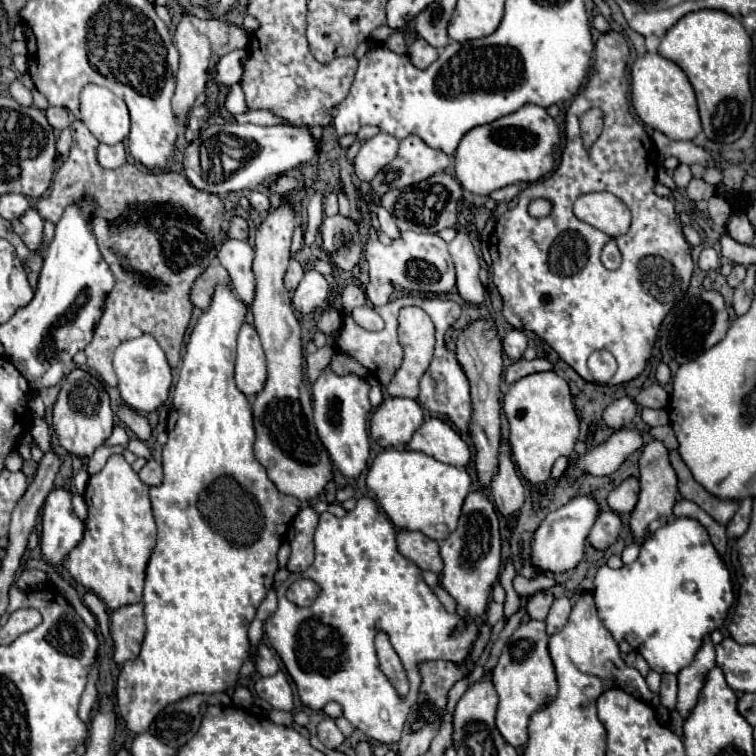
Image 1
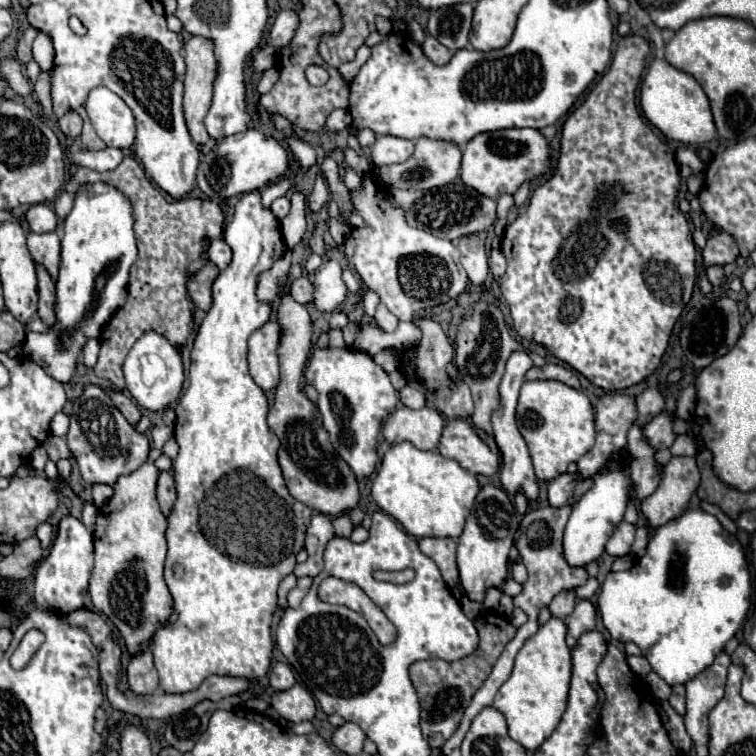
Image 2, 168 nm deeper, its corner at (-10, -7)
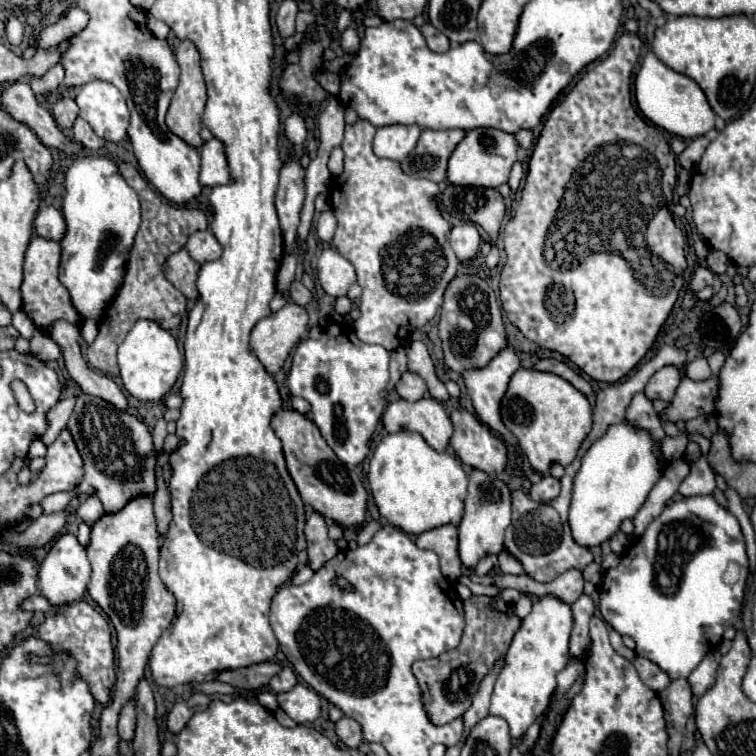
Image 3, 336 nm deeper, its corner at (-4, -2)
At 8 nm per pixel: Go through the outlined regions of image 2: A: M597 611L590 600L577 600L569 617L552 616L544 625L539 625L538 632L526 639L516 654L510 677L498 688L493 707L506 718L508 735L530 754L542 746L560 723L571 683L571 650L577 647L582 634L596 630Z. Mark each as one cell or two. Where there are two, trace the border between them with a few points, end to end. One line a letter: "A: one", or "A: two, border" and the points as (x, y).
A: two, border (565, 619), (565, 641), (571, 649)

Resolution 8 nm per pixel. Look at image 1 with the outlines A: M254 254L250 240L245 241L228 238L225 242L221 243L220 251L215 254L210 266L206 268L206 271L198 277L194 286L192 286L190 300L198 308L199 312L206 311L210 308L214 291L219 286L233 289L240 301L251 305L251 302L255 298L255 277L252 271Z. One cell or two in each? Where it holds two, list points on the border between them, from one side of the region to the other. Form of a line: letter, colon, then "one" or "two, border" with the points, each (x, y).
A: two, border (215, 255), (227, 272), (233, 288)

